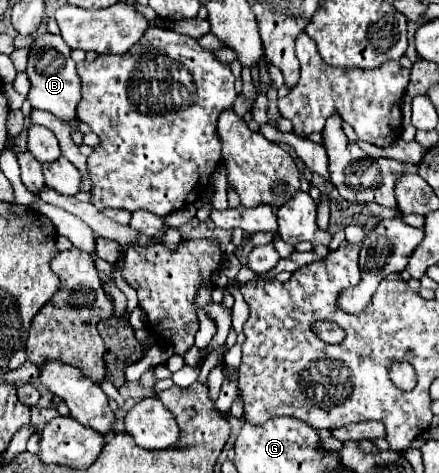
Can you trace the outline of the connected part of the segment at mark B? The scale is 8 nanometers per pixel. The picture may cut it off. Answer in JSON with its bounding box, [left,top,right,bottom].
[27,32,81,122]

